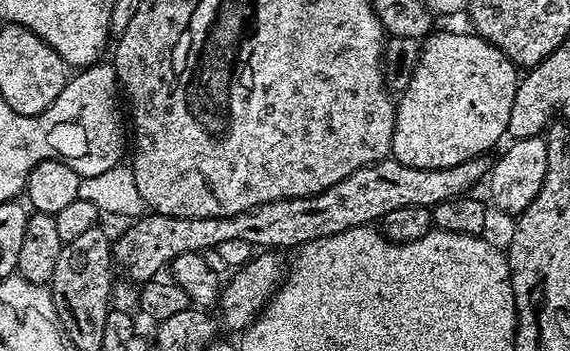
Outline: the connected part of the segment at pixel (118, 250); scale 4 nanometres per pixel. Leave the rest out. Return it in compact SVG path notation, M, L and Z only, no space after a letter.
M390 156L381 162L376 162L370 166L359 168L351 172L339 184L331 184L323 192L315 196L306 198L284 198L275 200L267 204L259 204L247 212L239 212L235 216L219 216L218 218L180 218L179 216L163 216L152 212L136 219L118 238L113 242L113 257L116 265L125 269L125 274L136 284L144 284L150 280L156 279L161 269L168 267L183 252L202 253L216 248L223 244L223 240L247 240L254 248L272 248L277 252L285 252L288 246L300 248L305 246L311 240L319 240L327 236L335 236L339 232L347 232L356 226L367 226L376 223L387 212L394 208L403 208L404 206L428 206L432 208L443 200L460 198L468 195L469 190L477 181L484 179L488 175L491 166L484 157L472 158L463 164L455 164L451 168L442 170L428 170L427 168L411 168L405 166L396 158Z

